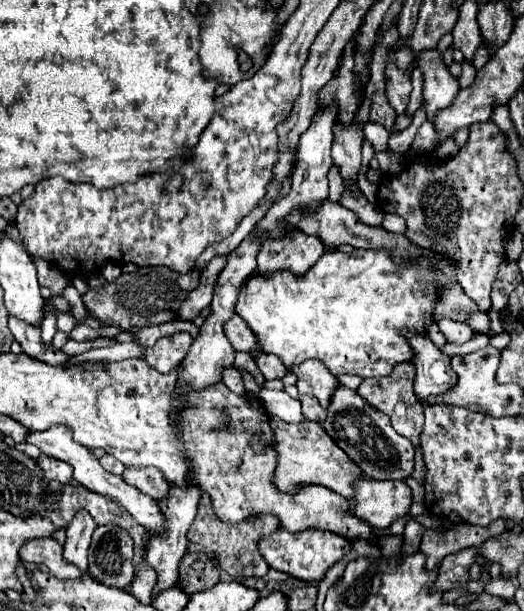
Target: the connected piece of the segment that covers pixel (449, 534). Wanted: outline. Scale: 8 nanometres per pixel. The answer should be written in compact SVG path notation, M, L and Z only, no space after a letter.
M497 519L489 527L473 527L467 523L459 523L445 532L427 529L420 544L420 550L426 556L426 568L431 571L447 555L457 553L465 547L477 547L487 539L501 535L503 531L505 531L505 519Z

